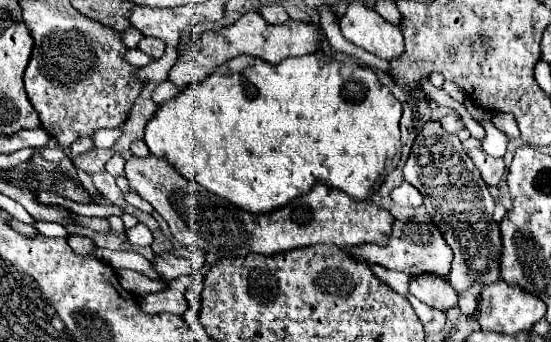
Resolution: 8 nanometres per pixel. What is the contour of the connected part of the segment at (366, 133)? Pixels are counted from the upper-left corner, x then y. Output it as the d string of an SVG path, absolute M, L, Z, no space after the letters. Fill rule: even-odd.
M321 50L317 54L287 58L279 64L269 64L257 56L237 56L229 62L225 62L223 66L215 68L215 72L211 72L211 76L207 76L205 80L201 80L197 84L189 84L183 92L179 92L179 96L161 104L145 128L145 142L149 144L151 154L171 162L185 178L199 182L207 190L215 192L217 196L223 196L225 200L237 204L243 210L249 210L251 214L265 214L265 212L277 210L279 206L291 202L295 196L301 196L303 192L311 190L311 186L317 182L323 182L331 188L339 188L341 192L345 192L347 196L351 196L355 200L367 200L383 184L383 180L389 172L389 164L399 162L399 148L401 148L399 120L401 120L399 100L395 100L395 96L389 92L389 88L379 82L379 78L375 76L375 72L371 68L359 66L355 60L341 62L335 56L329 56Z

